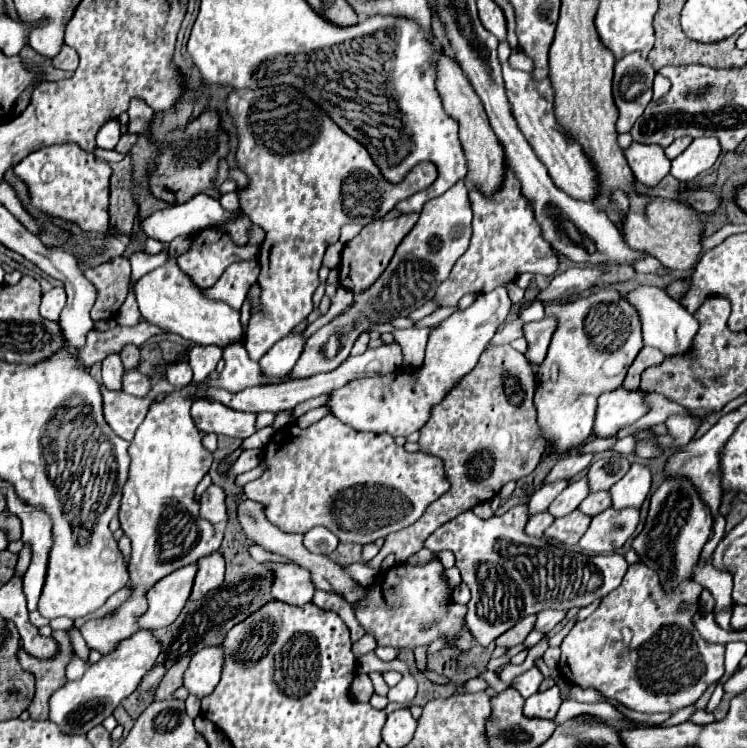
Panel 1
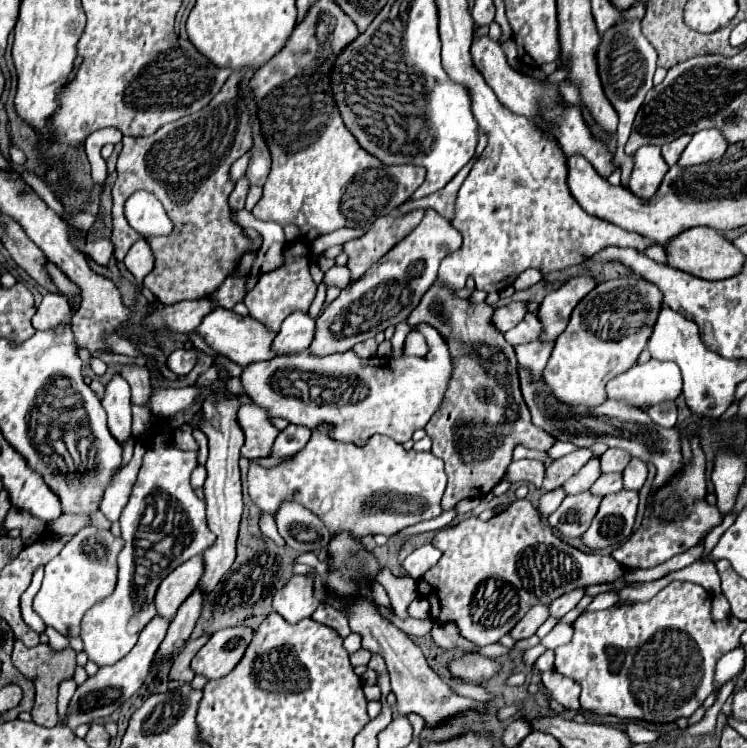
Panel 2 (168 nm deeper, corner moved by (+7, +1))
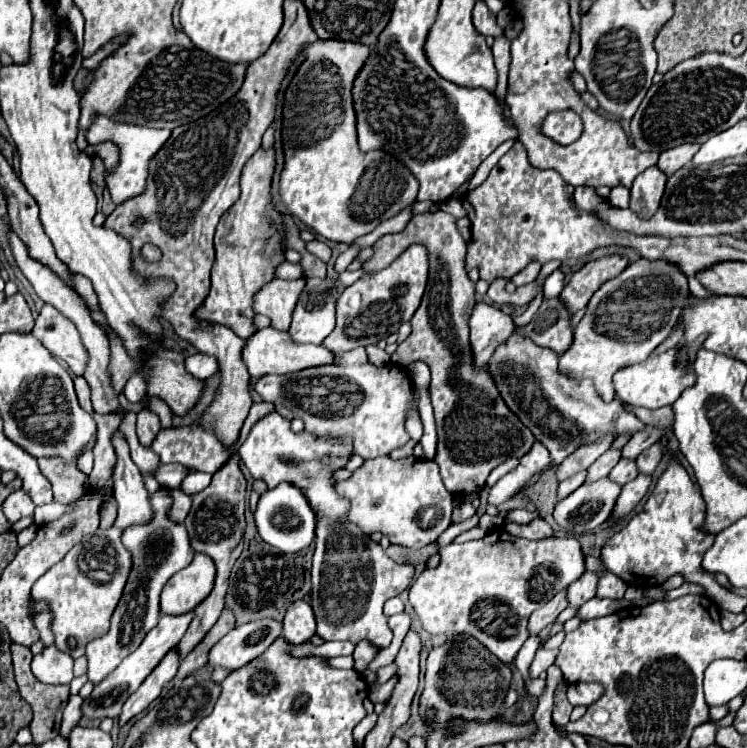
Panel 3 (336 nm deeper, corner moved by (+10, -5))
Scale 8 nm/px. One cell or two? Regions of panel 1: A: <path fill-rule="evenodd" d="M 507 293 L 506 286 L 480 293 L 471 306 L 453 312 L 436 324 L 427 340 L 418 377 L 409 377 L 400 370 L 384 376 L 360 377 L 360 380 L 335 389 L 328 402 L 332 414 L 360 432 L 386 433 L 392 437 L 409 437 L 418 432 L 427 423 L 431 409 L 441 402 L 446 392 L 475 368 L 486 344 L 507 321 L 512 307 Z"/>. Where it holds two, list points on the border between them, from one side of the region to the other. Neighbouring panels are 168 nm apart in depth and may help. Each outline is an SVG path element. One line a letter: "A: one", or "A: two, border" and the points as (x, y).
A: one

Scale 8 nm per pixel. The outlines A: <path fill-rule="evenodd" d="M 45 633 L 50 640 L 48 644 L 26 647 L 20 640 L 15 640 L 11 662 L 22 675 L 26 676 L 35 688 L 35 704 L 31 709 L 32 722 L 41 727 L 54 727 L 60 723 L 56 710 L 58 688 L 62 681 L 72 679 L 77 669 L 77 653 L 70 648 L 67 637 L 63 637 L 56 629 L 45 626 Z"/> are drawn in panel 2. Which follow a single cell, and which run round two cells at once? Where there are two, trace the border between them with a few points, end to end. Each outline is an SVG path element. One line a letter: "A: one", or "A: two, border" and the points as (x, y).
A: two, border (48, 644), (53, 651), (69, 648)

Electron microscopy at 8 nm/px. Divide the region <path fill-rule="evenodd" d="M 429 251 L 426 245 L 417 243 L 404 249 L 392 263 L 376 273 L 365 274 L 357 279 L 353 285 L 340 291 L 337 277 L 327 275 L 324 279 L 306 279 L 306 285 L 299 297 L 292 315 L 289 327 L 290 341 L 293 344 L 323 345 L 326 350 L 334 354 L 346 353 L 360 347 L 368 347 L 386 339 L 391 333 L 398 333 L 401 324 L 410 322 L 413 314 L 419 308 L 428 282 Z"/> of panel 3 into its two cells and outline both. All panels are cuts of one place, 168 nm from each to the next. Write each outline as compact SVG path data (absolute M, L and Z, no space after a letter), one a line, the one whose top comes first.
M417 243L404 249L386 269L365 274L353 285L341 289L336 304L336 323L323 340L323 347L334 354L346 353L398 333L400 325L410 322L419 308L428 282L429 267L427 247Z
M327 275L324 279L306 279L306 285L299 297L297 306L292 315L289 327L290 341L293 344L322 345L323 340L334 329L336 323L336 304L339 296L339 283L337 277Z

